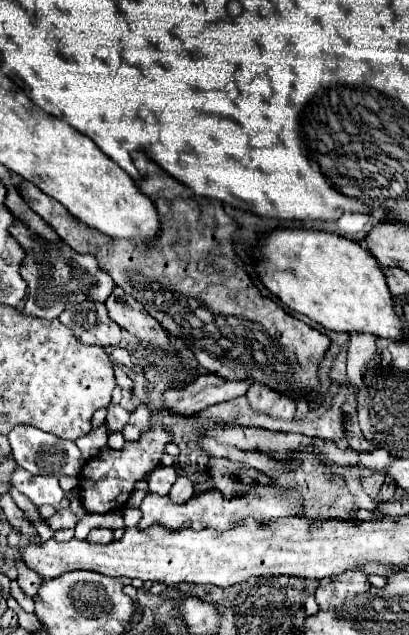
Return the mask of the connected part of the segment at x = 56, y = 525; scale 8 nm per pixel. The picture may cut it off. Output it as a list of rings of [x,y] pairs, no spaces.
[[[58,509],[46,523],[52,531],[56,529],[74,529],[76,527],[76,515],[70,509]]]

